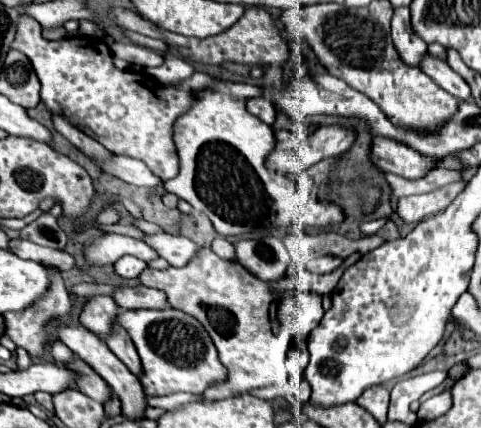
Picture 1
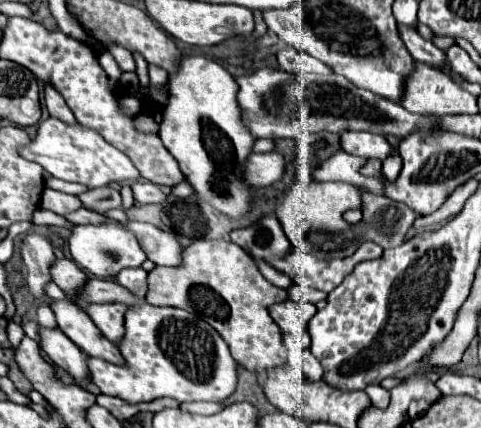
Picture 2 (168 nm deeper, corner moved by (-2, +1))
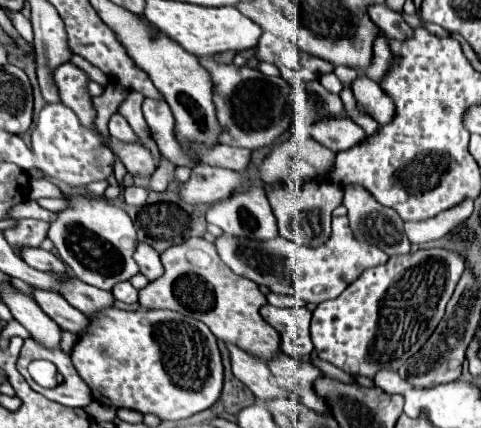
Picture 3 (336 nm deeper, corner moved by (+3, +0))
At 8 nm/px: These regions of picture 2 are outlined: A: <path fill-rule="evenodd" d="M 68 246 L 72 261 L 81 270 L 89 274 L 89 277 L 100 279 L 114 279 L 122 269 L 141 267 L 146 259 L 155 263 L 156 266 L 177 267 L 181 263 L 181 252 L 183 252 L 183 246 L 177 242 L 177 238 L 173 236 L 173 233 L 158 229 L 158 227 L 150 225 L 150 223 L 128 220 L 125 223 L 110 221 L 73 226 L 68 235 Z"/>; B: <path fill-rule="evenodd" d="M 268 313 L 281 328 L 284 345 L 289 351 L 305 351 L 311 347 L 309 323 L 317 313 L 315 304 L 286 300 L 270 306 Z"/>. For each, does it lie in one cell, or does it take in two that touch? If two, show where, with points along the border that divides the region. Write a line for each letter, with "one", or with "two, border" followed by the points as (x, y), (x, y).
A: two, border (125, 223), (136, 241), (147, 258)
B: one

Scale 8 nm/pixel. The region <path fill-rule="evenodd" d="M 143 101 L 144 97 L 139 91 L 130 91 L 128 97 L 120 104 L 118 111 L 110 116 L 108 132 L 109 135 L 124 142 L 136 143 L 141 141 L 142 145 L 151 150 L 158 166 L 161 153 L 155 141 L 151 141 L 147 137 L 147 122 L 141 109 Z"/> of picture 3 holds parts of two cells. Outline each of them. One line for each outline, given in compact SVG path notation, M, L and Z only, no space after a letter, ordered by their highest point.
M130 91L128 97L120 104L118 111L120 114L125 115L126 120L130 123L132 130L136 133L137 138L141 141L142 145L150 149L154 155L156 165L159 165L161 153L157 148L155 141L151 141L147 136L148 127L147 122L142 113L142 102L144 101L143 95L139 91Z
M119 111L112 113L110 116L108 121L108 132L109 135L124 142L139 142L136 133L132 130L132 127L130 126L130 123L128 123L128 120L126 120L125 115L120 114Z

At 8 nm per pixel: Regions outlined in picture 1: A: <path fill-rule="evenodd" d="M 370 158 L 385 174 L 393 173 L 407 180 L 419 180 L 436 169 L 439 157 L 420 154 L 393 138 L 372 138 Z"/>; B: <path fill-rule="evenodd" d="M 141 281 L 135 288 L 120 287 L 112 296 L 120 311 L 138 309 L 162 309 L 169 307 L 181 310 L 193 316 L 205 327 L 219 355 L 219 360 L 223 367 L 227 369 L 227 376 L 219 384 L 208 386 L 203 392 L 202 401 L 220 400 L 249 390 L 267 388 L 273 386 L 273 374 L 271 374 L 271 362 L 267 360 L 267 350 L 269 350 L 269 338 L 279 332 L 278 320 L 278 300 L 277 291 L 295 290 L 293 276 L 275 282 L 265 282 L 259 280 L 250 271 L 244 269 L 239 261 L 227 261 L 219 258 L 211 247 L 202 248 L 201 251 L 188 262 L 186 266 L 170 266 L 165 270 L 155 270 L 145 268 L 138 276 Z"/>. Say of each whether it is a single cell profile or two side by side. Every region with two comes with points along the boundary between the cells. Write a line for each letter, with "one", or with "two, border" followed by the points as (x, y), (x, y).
A: one
B: two, border (141, 285), (158, 288), (166, 296), (170, 306)

